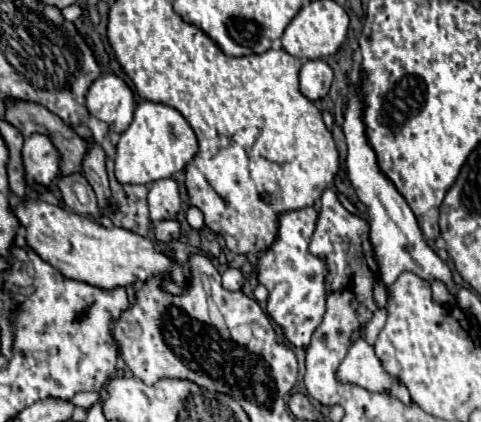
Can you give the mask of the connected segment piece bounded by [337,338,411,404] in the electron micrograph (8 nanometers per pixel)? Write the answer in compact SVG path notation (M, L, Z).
M359 338L347 352L345 360L341 362L337 376L341 382L357 384L369 392L387 392L397 396L401 402L409 404L409 392L401 384L401 380L385 374L381 360L377 358L373 346L369 346L363 338Z

